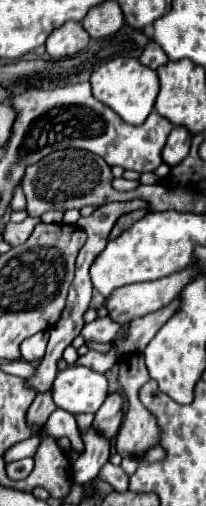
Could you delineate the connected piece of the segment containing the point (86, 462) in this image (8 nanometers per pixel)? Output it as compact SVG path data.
M92 425L86 429L86 431L78 431L84 445L86 445L86 451L74 461L72 465L72 471L74 471L74 479L78 485L84 485L88 481L92 481L102 465L108 461L110 457L110 439L106 439L102 433L98 433Z

